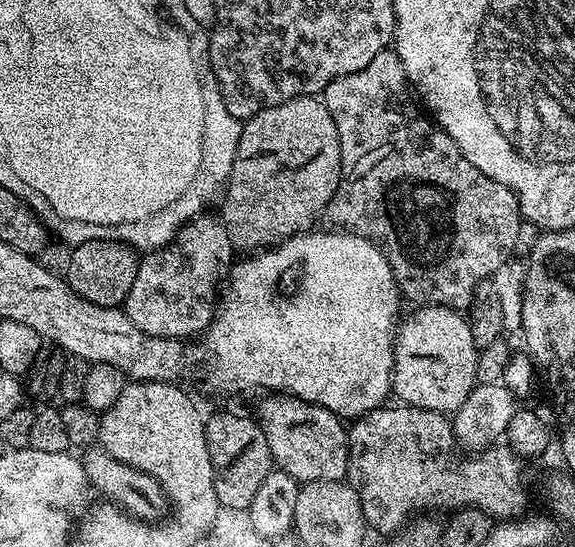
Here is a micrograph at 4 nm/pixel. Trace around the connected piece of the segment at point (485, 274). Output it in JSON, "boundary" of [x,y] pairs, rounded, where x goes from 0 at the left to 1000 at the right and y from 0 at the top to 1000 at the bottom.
{"boundary":[[[671,91],[652,99],[652,106],[645,106],[645,113],[638,113],[638,121],[631,121],[631,128],[617,128],[617,135],[583,143],[565,159],[562,181],[576,216],[583,223],[583,238],[590,245],[590,267],[593,269],[590,340],[583,347],[576,369],[569,369],[562,389],[563,408],[572,408],[567,411],[574,419],[609,424],[610,430],[650,446],[666,464],[666,472],[673,472],[696,539],[706,550],[710,550],[708,547],[720,548],[720,558],[725,559],[755,556],[772,563],[814,565],[816,554],[823,548],[826,528],[842,512],[856,508],[868,494],[868,486],[885,481],[894,466],[892,452],[897,450],[899,437],[906,431],[906,410],[910,411],[906,378],[897,355],[882,340],[875,340],[875,333],[861,333],[854,325],[847,325],[847,318],[840,318],[840,311],[819,303],[819,296],[812,296],[812,289],[805,289],[798,267],[791,267],[786,252],[772,238],[762,234],[758,225],[734,203],[711,159],[711,144],[704,141],[704,130],[701,128],[701,113],[690,102],[689,93]]]}

